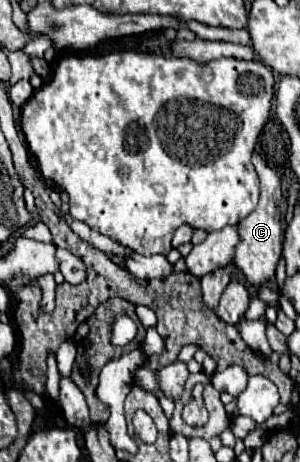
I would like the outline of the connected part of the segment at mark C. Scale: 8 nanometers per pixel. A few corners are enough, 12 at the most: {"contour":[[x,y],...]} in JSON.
{"contour":[[258,152],[260,202],[236,224],[234,264],[254,286],[282,254],[278,174]]}

